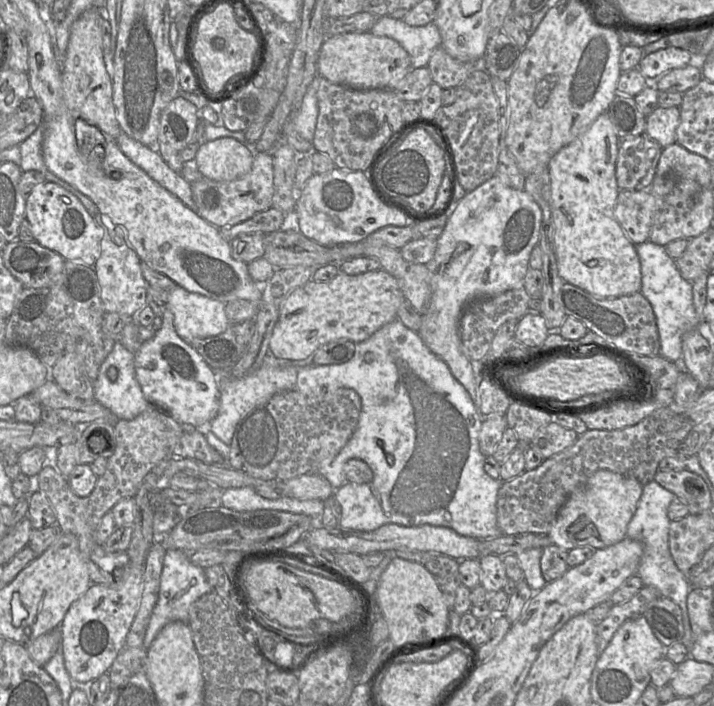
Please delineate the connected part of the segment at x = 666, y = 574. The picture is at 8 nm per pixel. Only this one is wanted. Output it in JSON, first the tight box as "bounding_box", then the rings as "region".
{"bounding_box":[626,480,694,656],"region":[[[654,480],[644,485],[636,512],[628,524],[626,534],[628,538],[636,540],[643,545],[643,555],[638,565],[636,575],[640,577],[644,586],[655,587],[661,596],[671,599],[681,608],[684,626],[684,636],[681,643],[688,649],[690,656],[694,636],[688,616],[687,596],[691,589],[691,584],[688,581],[687,575],[681,572],[675,564],[669,549],[670,520],[667,516],[667,510],[670,503],[676,497],[675,494],[663,488]]]}

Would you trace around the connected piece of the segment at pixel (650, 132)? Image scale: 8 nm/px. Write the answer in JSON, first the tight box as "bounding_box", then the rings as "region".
{"bounding_box":[645,106,679,148],"region":[[[658,106],[646,117],[645,133],[665,148],[676,142],[676,129],[679,123],[679,107]]]}

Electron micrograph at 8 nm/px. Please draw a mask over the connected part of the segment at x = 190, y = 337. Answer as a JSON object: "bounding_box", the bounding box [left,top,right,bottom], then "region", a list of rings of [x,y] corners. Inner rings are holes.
{"bounding_box":[165,284,231,344],"region":[[[177,284],[168,290],[168,301],[165,307],[173,314],[176,333],[188,344],[195,339],[205,339],[221,334],[231,325],[226,315],[224,302],[187,291]]]}

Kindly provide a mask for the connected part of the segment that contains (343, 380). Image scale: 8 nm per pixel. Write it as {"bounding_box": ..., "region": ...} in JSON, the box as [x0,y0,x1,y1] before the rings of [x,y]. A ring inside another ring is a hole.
{"bounding_box":[296,318,501,540],"region":[[[398,318],[383,325],[368,339],[356,343],[354,356],[342,364],[330,365],[306,365],[298,367],[296,390],[306,396],[324,395],[328,391],[337,388],[350,388],[355,390],[361,398],[361,411],[357,427],[345,444],[333,458],[328,458],[318,465],[315,472],[325,477],[335,489],[334,496],[341,506],[341,515],[338,520],[338,526],[345,530],[353,531],[372,531],[385,524],[398,524],[402,526],[417,526],[422,524],[431,524],[436,526],[445,526],[466,533],[480,533],[480,540],[486,540],[486,523],[492,520],[496,515],[497,498],[495,491],[500,489],[501,479],[491,478],[484,469],[486,457],[481,453],[479,447],[479,433],[482,425],[482,416],[473,400],[464,386],[453,376],[448,365],[438,356],[436,356],[425,345],[417,332],[407,328]],[[352,458],[360,459],[366,462],[373,472],[373,479],[369,483],[356,484],[347,482],[344,472],[345,463]]]}

